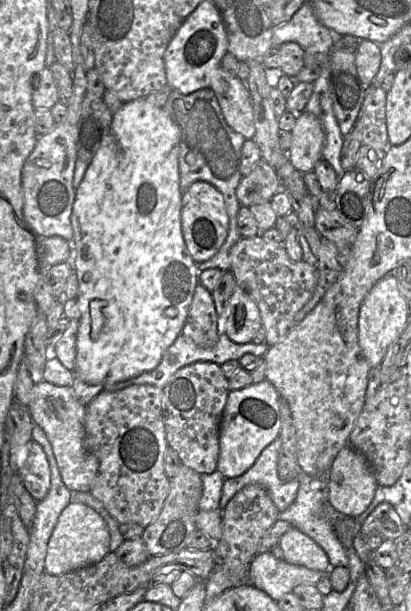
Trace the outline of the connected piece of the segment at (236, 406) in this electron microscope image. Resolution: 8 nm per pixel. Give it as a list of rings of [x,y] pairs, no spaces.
[[[267,379],[229,392],[220,423],[217,462],[217,470],[225,478],[238,477],[246,472],[260,453],[279,436],[279,398],[277,390]]]

